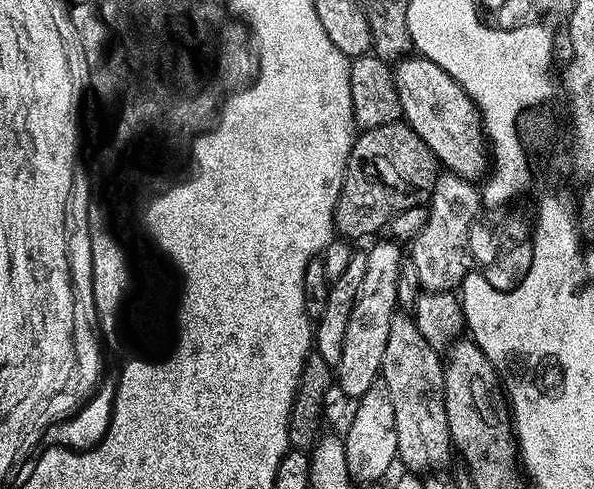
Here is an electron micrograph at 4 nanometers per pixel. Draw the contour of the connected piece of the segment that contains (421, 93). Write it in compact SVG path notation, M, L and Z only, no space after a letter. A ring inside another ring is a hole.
M412 53L393 67L395 92L403 110L402 122L429 145L429 149L448 172L462 179L479 181L489 167L489 144L483 134L479 108L467 95L462 82L454 79L441 65ZM487 167L487 168L486 168ZM483 170L484 175L483 175ZM483 175L483 176L482 176Z

